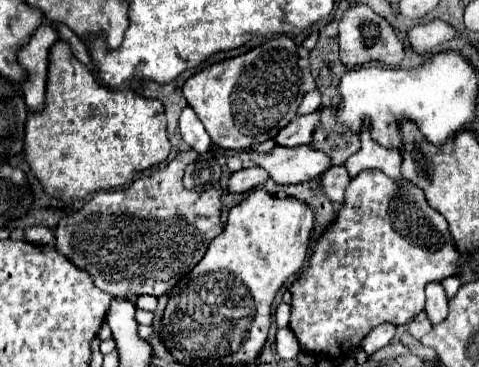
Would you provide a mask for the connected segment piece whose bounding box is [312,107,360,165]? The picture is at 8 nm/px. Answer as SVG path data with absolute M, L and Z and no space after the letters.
M324 107L324 111L322 111L322 129L316 131L312 147L330 155L332 163L344 165L348 155L352 155L354 151L360 149L360 139L352 133L338 131L338 125L334 123L332 109Z

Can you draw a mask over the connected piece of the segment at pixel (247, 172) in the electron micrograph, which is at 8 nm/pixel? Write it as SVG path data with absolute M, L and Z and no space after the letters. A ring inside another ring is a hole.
M250 167L250 169L240 169L230 175L228 179L228 191L230 193L246 193L248 189L254 189L262 185L268 179L268 173L262 167Z

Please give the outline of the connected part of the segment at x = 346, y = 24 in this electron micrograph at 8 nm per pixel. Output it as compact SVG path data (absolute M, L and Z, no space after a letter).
M356 3L350 9L346 9L340 25L338 25L338 43L340 43L340 61L348 67L358 67L368 61L380 61L384 65L400 65L404 53L402 53L402 41L396 37L392 25L376 15L372 7L366 7L366 3Z

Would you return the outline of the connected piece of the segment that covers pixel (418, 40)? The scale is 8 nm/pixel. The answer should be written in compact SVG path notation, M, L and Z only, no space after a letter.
M432 21L426 25L418 25L408 31L410 43L418 53L428 53L428 47L438 47L440 43L452 39L456 31L444 21Z

